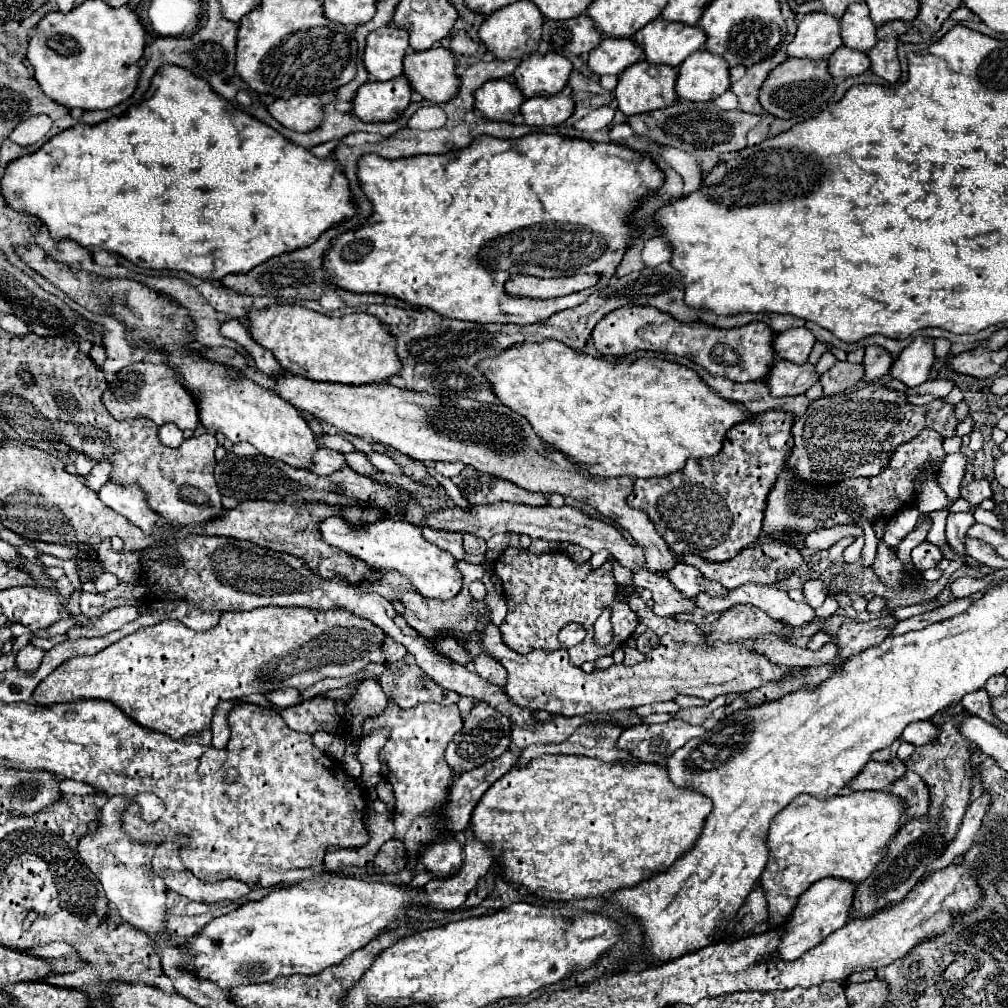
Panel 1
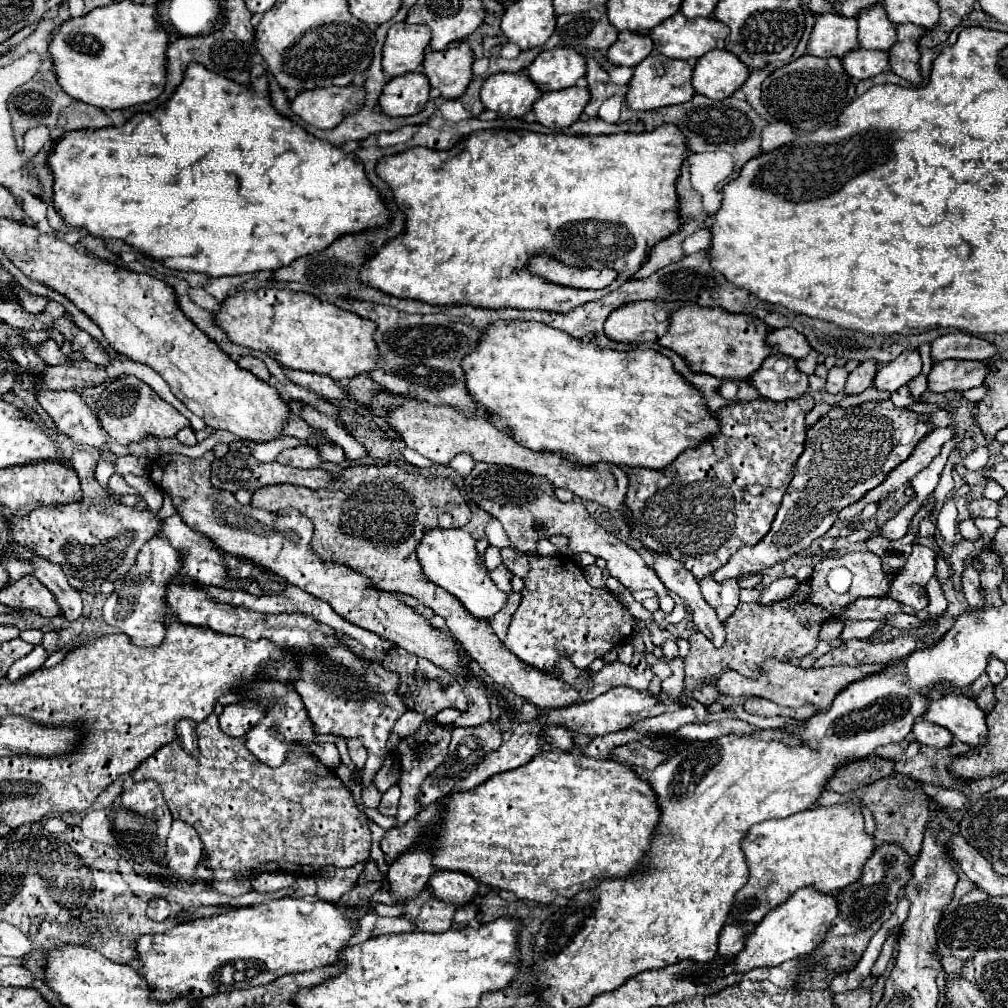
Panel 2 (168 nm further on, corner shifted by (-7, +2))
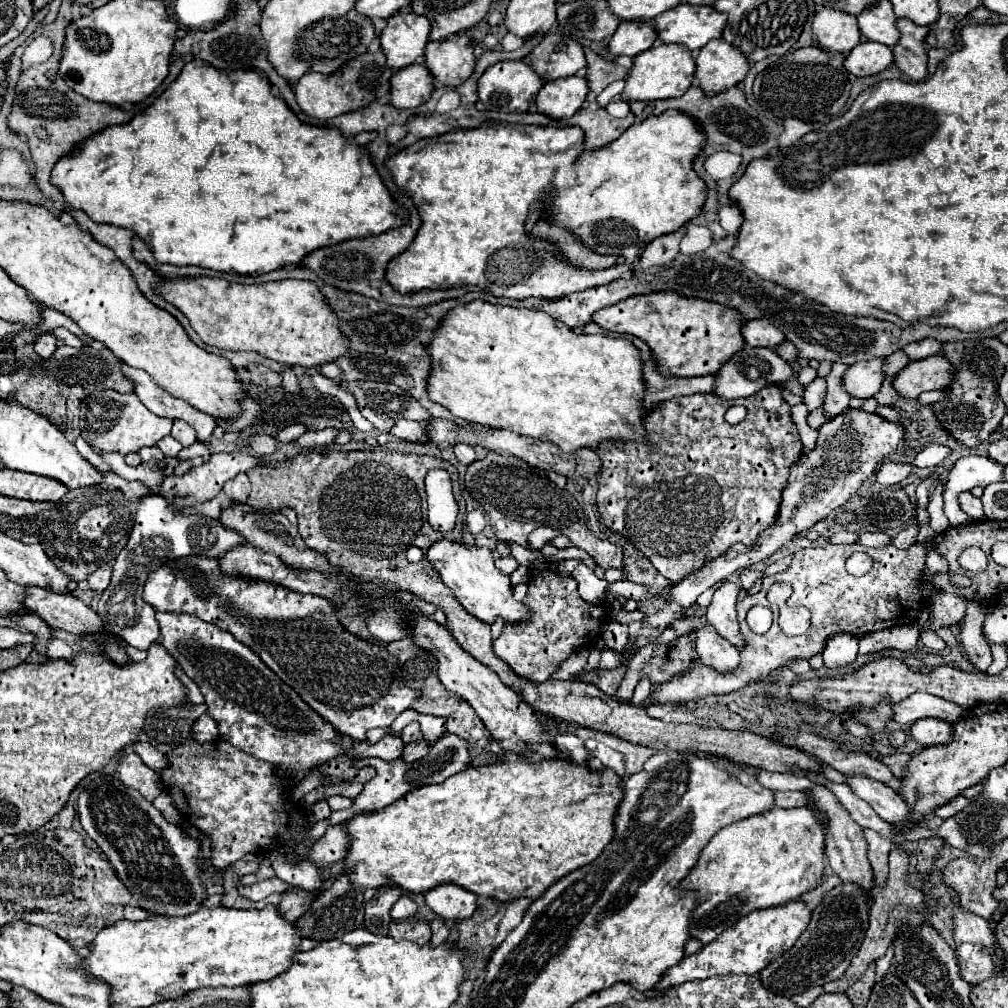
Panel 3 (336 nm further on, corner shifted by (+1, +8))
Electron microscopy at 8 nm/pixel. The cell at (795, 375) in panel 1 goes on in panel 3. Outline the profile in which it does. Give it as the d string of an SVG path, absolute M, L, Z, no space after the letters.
M744 346L740 352L736 352L728 362L722 364L722 368L716 372L714 380L714 394L720 400L736 400L736 398L748 398L762 390L768 384L774 382L786 382L792 376L792 368L788 362L784 362L772 348L752 348Z

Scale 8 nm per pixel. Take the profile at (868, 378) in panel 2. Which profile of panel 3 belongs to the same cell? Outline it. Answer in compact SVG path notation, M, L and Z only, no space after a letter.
M834 362L828 376L826 376L826 382L828 382L828 394L826 394L826 400L824 400L824 414L826 418L834 418L842 412L848 410L848 402L850 402L850 396L846 394L844 386L842 386L842 374L846 372L846 364L840 364L840 362Z

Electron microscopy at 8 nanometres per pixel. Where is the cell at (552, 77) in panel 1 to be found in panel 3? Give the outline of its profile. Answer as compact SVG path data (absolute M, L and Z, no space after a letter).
M558 34L544 36L542 42L530 52L530 62L544 82L574 76L586 66L582 46L572 38Z

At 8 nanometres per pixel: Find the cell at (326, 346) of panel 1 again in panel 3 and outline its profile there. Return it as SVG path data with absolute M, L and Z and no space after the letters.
M188 276L176 280L164 280L154 288L166 302L184 312L190 320L190 326L202 338L202 342L238 352L258 352L270 360L276 360L286 366L302 366L302 368L318 368L326 362L334 362L338 356L346 354L348 342L346 336L338 330L338 318L332 308L324 302L318 286L308 280L280 280L280 282L264 282L264 284L236 284L224 278L204 278L204 276Z

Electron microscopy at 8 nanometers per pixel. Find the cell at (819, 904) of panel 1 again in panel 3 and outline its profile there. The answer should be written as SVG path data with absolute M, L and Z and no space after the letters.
M788 902L782 906L750 912L742 920L738 920L732 928L722 932L714 942L704 946L700 952L686 956L686 960L680 960L680 964L668 968L654 988L666 990L668 986L676 986L690 980L706 980L710 976L758 974L762 968L766 968L766 964L770 964L772 960L782 956L782 952L788 952L794 946L798 936L806 930L810 914L812 912L804 902Z

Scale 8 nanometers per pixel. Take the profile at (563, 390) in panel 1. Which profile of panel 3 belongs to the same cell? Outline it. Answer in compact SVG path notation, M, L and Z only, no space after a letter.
M474 300L452 308L442 318L436 336L430 340L428 352L432 366L426 392L432 402L446 406L456 418L546 440L564 452L596 448L600 440L608 438L642 442L646 436L642 426L642 418L646 416L646 410L642 408L642 362L640 352L630 340L576 334L544 312Z

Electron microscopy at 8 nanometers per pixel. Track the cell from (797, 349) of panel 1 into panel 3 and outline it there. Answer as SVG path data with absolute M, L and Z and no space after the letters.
M748 320L742 324L742 338L748 346L766 346L776 348L780 342L784 342L782 332L774 328L768 320Z

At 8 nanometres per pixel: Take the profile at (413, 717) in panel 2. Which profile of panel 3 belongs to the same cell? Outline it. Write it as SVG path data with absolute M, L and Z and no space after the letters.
M410 722L400 734L400 738L404 740L404 744L412 744L412 742L420 742L424 740L422 732L420 732L420 724L418 722Z

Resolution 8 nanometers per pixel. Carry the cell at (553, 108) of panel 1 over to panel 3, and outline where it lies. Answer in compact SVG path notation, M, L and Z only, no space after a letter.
M578 76L546 82L536 96L538 112L550 118L570 118L584 104L588 90L586 78Z

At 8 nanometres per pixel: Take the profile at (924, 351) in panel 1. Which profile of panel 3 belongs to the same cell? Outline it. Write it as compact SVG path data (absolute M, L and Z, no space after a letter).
M868 360L862 364L852 364L842 376L842 386L850 396L856 398L872 398L882 386L882 362L884 360Z

